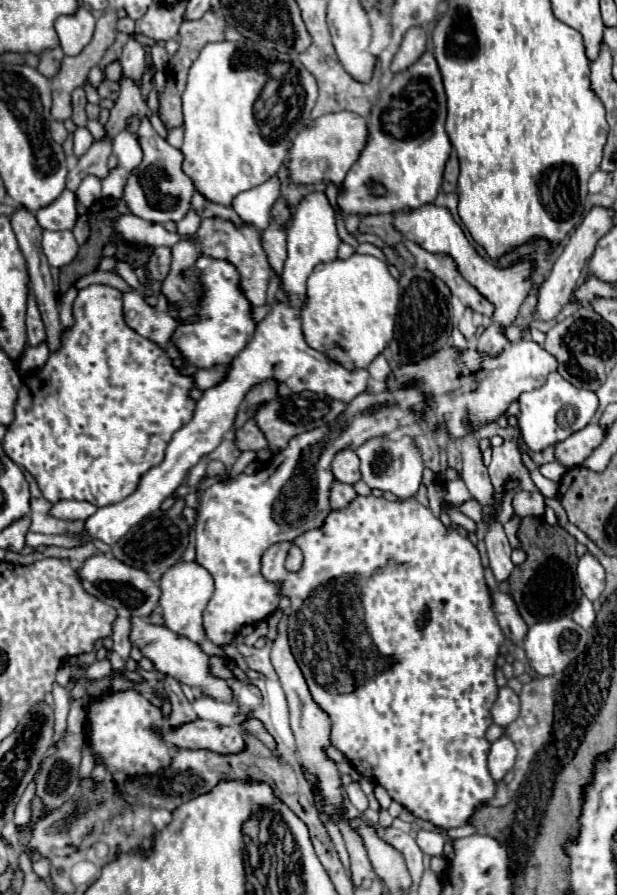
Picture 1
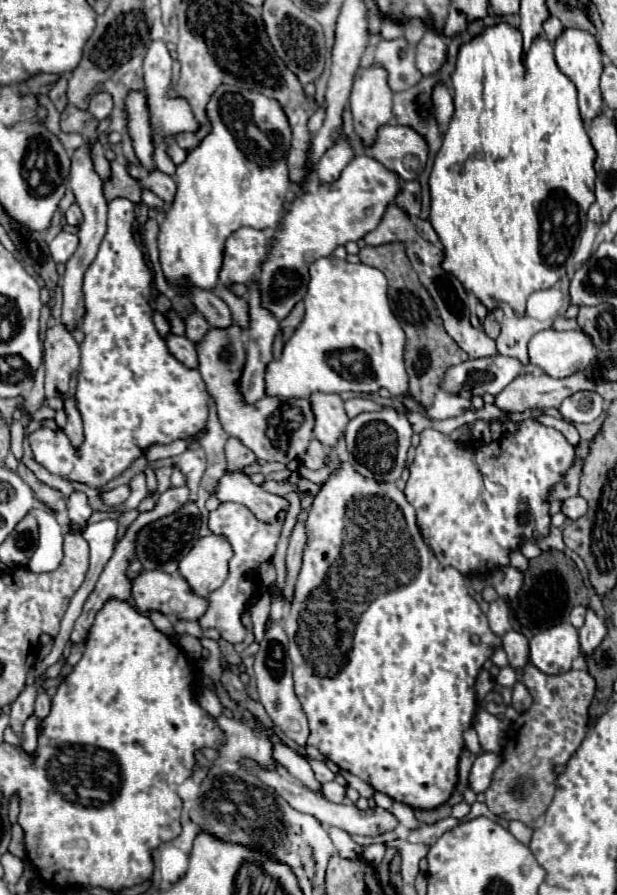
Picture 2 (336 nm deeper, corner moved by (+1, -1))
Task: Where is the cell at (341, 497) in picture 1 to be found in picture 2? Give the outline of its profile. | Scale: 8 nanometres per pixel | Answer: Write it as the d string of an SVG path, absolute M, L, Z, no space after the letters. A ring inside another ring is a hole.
M311 439L309 445L307 445L307 451L303 455L305 467L309 467L309 469L321 469L325 465L325 455L327 455L327 449L317 439Z

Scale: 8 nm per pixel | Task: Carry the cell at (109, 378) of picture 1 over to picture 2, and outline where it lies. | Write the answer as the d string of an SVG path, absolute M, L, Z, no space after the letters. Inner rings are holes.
M129 199L109 201L109 219L107 233L101 241L99 253L83 279L85 295L85 317L83 333L85 341L81 343L81 369L77 381L77 399L79 413L85 425L85 443L81 449L73 449L63 431L55 433L47 427L29 435L33 455L37 463L49 469L55 475L87 483L91 487L101 487L107 481L121 475L135 459L139 459L151 445L165 445L175 439L195 437L207 423L207 401L209 393L199 377L199 371L183 367L175 357L171 357L165 341L159 337L153 325L153 311L149 307L151 297L151 273L145 265L143 253L133 239L133 221L135 211Z

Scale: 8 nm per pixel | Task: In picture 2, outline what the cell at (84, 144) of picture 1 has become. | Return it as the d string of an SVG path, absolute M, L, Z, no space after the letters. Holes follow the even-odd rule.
M99 91L99 93L93 95L93 99L91 99L91 103L89 103L89 111L91 111L99 121L103 121L105 117L109 117L111 109L113 109L113 99L111 99L109 93Z

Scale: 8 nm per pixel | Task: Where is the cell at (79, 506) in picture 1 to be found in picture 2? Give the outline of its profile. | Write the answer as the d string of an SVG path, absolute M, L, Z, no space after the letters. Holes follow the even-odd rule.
M121 485L121 487L113 489L113 491L103 493L101 497L103 497L105 505L121 505L129 497L129 493L131 493L131 487L129 485Z

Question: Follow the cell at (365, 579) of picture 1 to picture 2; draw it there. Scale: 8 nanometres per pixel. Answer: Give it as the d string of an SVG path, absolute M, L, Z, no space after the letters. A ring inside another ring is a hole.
M341 461L341 465L331 471L331 477L321 485L311 505L311 513L307 519L307 547L303 551L303 567L295 583L293 607L283 623L283 629L289 637L295 695L309 719L307 745L317 747L341 769L363 779L375 791L389 795L393 801L405 803L413 809L435 809L443 805L457 787L457 765L463 751L463 731L471 727L475 715L475 679L483 663L489 659L491 649L501 645L501 639L491 633L485 613L479 609L475 599L469 597L467 579L457 569L441 569L435 553L431 553L431 549L423 545L423 537L419 537L419 529L415 525L415 511L395 483L365 479L353 469L349 461Z

